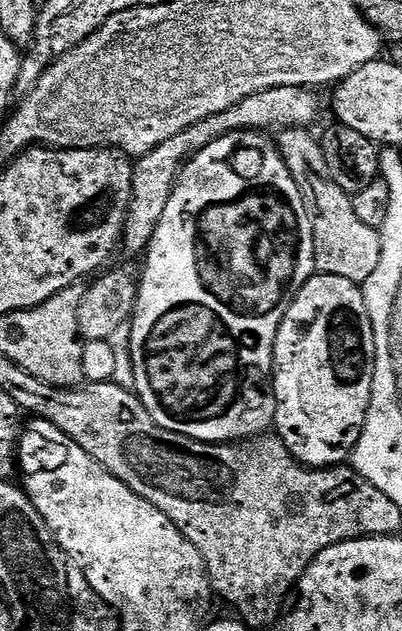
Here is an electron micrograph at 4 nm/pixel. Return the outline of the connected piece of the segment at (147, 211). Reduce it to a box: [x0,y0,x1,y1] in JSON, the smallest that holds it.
[123,87,320,254]

